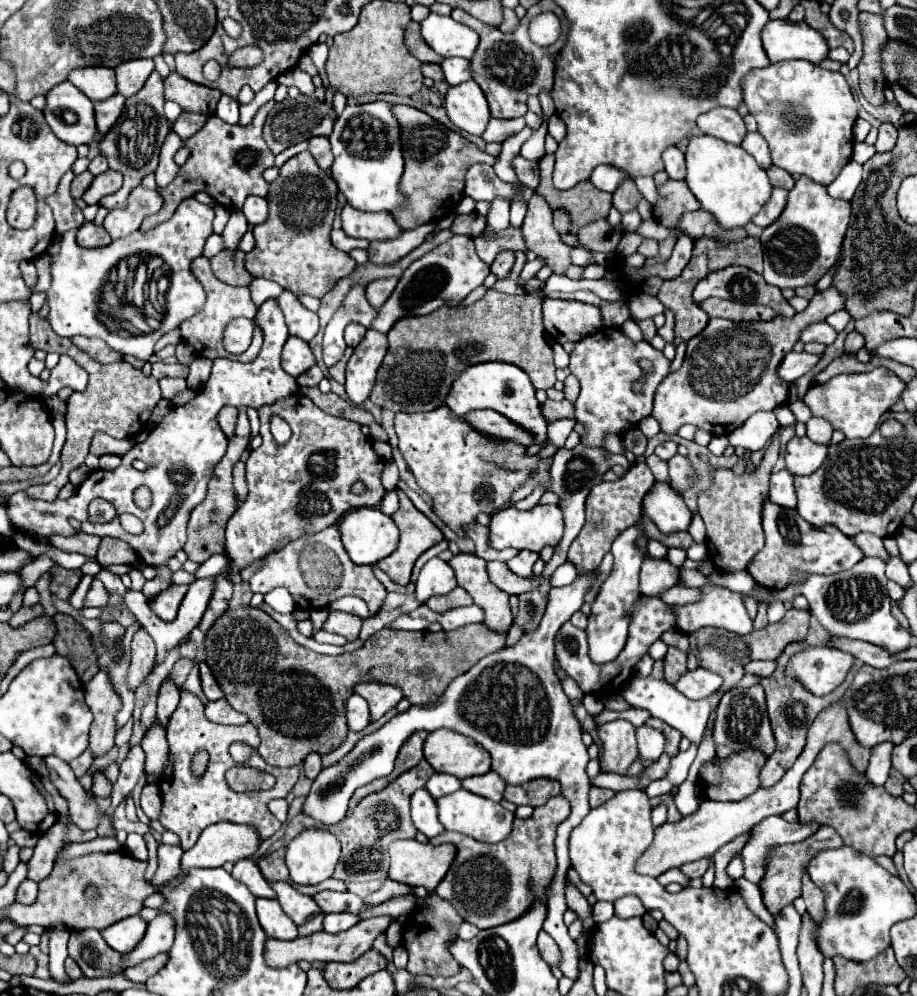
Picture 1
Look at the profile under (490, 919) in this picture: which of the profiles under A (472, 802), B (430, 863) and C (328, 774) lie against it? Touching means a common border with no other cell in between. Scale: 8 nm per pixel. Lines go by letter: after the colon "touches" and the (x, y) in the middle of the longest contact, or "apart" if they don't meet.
A: touches (479, 839)
B: touches (442, 844)
C: touches (555, 847)

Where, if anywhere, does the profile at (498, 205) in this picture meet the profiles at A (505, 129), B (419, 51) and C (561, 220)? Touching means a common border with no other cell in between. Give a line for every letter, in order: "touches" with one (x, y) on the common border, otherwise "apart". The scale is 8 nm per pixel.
A: apart
B: apart
C: apart

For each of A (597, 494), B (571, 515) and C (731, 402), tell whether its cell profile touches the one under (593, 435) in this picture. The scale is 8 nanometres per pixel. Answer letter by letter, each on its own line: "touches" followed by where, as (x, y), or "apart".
A: apart
B: touches (591, 447)
C: touches (654, 393)

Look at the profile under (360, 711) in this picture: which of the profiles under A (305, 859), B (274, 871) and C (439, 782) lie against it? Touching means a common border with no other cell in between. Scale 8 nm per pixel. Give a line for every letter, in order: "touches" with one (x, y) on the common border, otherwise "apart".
A: apart
B: apart
C: apart

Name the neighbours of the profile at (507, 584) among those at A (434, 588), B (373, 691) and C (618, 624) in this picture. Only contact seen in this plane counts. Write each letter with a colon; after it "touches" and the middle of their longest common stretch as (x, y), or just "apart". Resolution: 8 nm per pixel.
A: apart
B: apart
C: apart

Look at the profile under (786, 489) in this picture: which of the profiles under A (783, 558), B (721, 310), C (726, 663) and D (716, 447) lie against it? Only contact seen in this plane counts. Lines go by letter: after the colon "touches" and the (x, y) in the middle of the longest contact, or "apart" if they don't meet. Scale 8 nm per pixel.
A: touches (780, 505)
B: apart
C: apart
D: apart

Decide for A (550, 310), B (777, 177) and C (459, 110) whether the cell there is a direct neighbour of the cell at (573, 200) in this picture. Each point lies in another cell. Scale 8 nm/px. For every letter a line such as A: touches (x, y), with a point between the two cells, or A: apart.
A: apart
B: apart
C: apart

